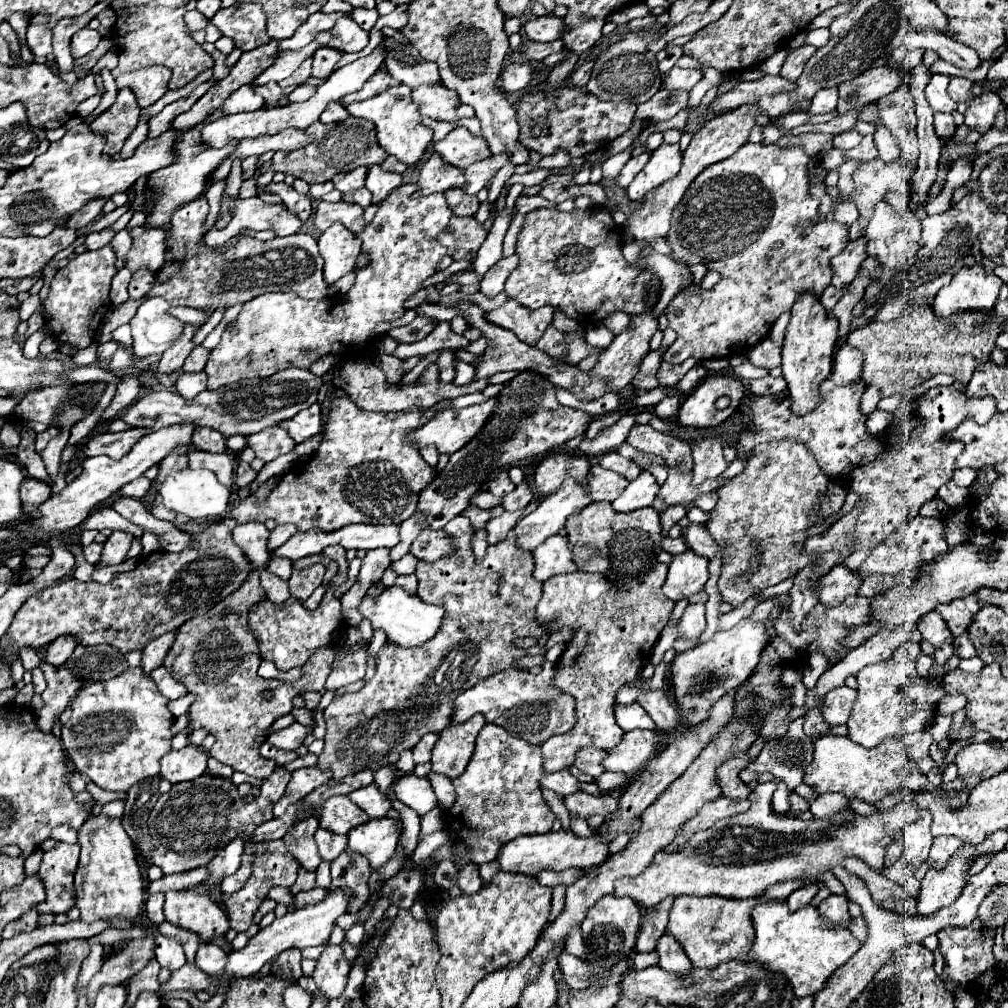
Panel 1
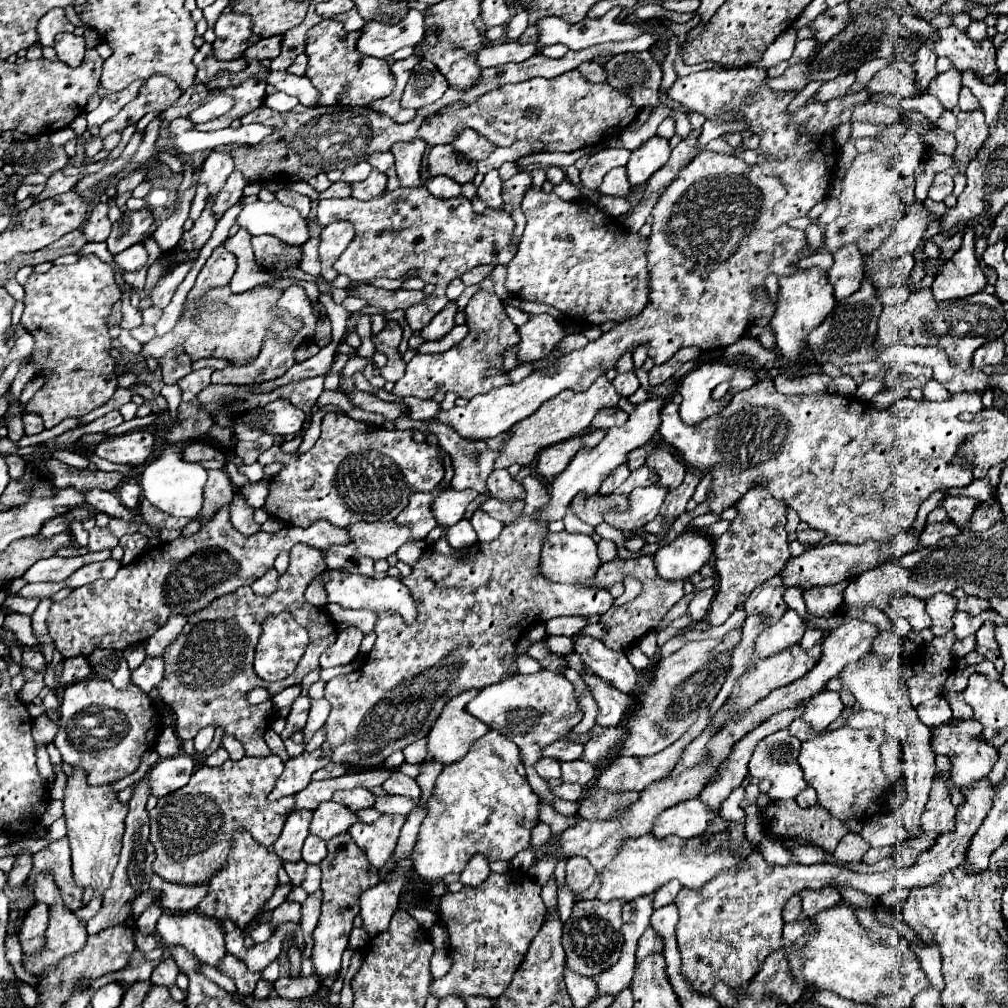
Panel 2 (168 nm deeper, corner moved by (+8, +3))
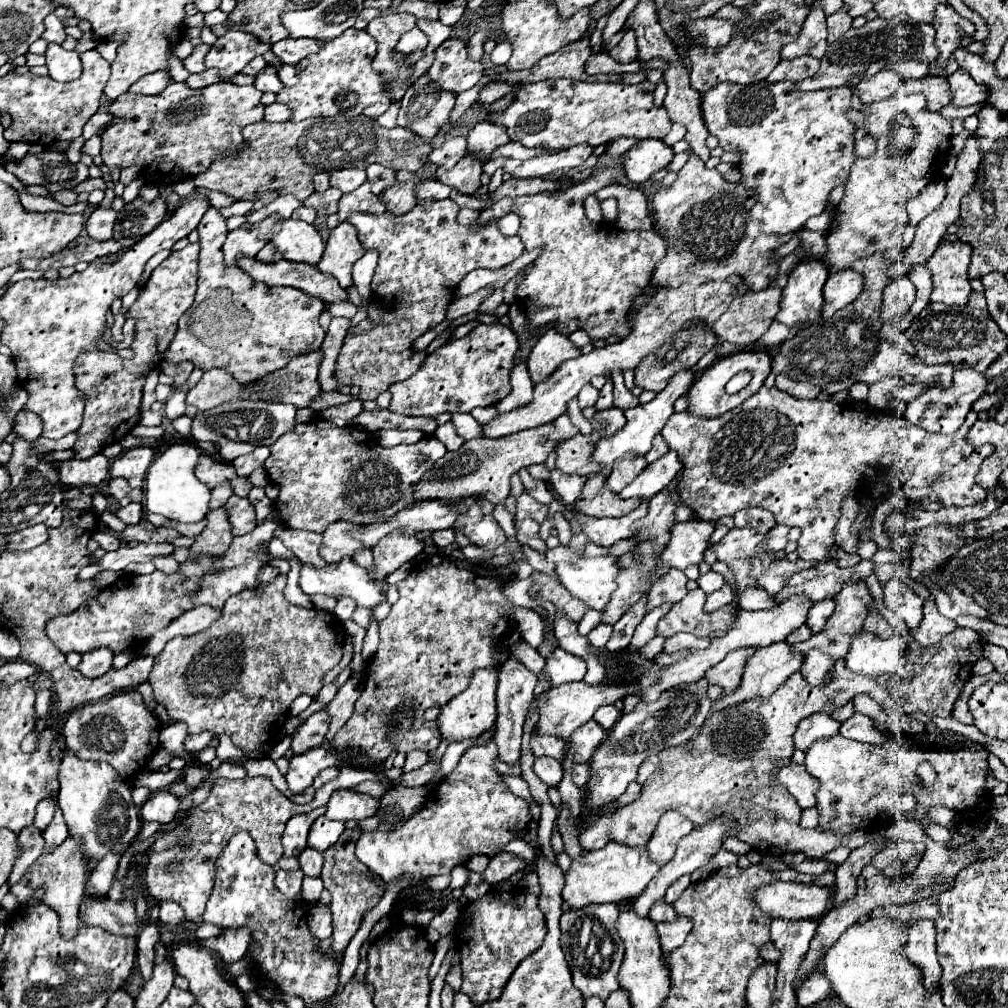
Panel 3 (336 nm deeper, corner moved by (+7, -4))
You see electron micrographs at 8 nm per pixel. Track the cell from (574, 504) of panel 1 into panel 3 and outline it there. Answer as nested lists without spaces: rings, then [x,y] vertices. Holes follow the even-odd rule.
[[[683,370],[683,372],[675,374],[675,376],[669,380],[667,388],[665,388],[663,392],[659,392],[651,402],[647,402],[647,404],[643,404],[643,406],[637,406],[637,408],[625,410],[627,424],[625,424],[617,434],[613,434],[613,436],[609,436],[609,438],[601,438],[601,440],[595,444],[595,450],[593,450],[593,454],[591,454],[591,462],[599,462],[599,464],[601,464],[601,472],[599,472],[599,474],[603,474],[603,476],[607,478],[607,476],[611,474],[613,464],[615,464],[621,456],[625,456],[627,452],[645,456],[645,454],[651,450],[653,438],[661,432],[661,428],[663,428],[663,426],[667,424],[667,420],[671,418],[671,414],[673,414],[673,402],[675,402],[679,396],[687,394],[687,390],[691,388],[693,380],[695,380],[695,374],[693,374],[691,370]]]

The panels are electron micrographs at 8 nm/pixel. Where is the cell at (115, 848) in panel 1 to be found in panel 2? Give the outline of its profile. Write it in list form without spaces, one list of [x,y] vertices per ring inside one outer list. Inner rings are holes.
[[[74,767],[74,773],[66,781],[64,791],[64,819],[68,827],[68,841],[72,849],[72,871],[76,883],[86,889],[92,887],[94,893],[104,893],[110,887],[112,871],[118,863],[118,853],[122,847],[124,819],[128,815],[128,803],[118,801],[118,791],[110,785],[92,787],[86,781],[86,771]]]

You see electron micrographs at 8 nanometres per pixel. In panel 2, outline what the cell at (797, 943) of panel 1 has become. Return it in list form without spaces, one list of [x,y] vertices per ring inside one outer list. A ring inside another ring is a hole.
[[[840,903],[820,911],[814,923],[818,925],[818,935],[812,937],[804,949],[790,955],[796,979],[804,979],[810,989],[828,989],[856,1003],[872,1003],[876,997],[892,995],[900,989],[900,949],[892,949],[884,943],[870,943],[852,907]]]

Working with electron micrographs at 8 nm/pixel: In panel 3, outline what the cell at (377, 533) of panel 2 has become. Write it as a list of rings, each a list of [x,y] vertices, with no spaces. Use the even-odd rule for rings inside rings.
[[[333,522],[323,534],[323,558],[327,562],[341,562],[343,558],[353,558],[355,552],[363,550],[363,542],[353,538],[353,532],[363,530],[363,526],[355,526],[349,522]]]

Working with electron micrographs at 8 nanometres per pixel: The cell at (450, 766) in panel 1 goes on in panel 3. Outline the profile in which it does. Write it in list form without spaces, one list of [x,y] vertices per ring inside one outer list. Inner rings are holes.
[[[475,670],[471,686],[453,698],[449,704],[445,704],[439,712],[437,726],[441,740],[447,742],[463,742],[463,740],[475,740],[487,730],[495,726],[495,686],[497,686],[497,672],[495,670]]]

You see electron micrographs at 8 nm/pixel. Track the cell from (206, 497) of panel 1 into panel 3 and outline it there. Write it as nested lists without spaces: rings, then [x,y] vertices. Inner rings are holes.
[[[173,444],[159,458],[153,460],[143,484],[145,506],[149,512],[161,514],[169,520],[183,522],[183,524],[195,524],[205,518],[209,510],[209,488],[207,484],[199,482],[193,474],[193,466],[197,464],[197,458],[199,458],[199,450],[195,446]]]

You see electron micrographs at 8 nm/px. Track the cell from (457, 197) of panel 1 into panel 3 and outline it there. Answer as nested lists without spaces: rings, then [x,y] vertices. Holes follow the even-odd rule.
[[[421,180],[417,190],[415,190],[417,198],[429,198],[429,200],[445,200],[451,194],[451,188],[439,180]]]

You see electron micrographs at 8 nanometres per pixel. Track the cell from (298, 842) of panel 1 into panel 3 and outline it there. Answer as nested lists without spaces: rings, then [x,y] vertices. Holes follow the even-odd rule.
[[[325,806],[323,808],[317,808],[313,812],[307,812],[307,814],[297,814],[293,816],[287,826],[285,826],[285,832],[283,832],[283,856],[285,858],[293,858],[293,856],[299,856],[305,848],[307,848],[307,834],[309,834],[309,828],[311,824],[315,822],[317,816],[325,814]]]

